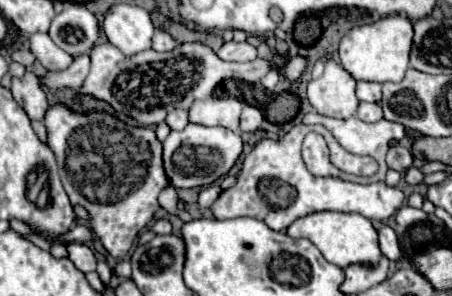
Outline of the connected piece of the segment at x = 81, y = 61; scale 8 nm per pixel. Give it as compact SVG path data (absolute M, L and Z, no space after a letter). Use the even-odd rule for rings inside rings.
M82 54L76 56L72 66L68 66L68 70L58 70L52 72L48 70L44 76L38 76L38 82L46 88L54 88L54 90L62 90L62 88L74 88L80 86L82 80L88 76L90 70L90 56Z

